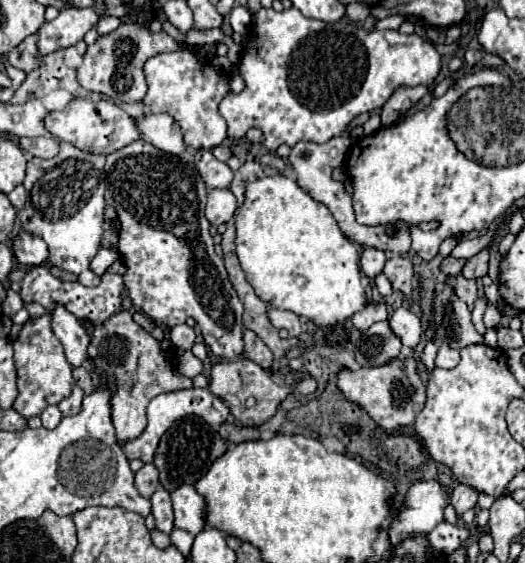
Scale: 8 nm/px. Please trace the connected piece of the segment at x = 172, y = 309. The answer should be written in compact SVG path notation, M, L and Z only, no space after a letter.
M139 138L133 144L107 156L105 180L105 200L117 210L117 216L121 220L119 250L127 266L127 274L123 276L123 280L135 308L143 310L153 322L161 324L163 328L183 324L189 316L195 318L211 352L219 358L237 360L243 354L243 304L227 278L223 258L219 258L213 250L213 238L209 234L211 224L205 218L207 186L201 180L193 160L189 156L173 156L161 152Z

